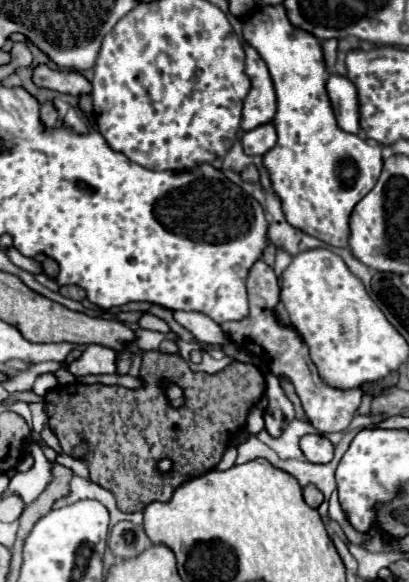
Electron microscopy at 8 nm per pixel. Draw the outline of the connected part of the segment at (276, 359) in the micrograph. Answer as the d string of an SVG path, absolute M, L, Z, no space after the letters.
M258 261L248 275L248 297L250 297L248 317L244 317L236 323L222 323L222 329L226 333L230 333L232 341L236 345L244 347L248 353L256 355L258 359L270 361L270 365L276 365L274 375L278 379L286 379L294 385L294 389L302 401L302 407L306 411L306 417L320 433L344 431L350 425L350 421L360 405L362 391L360 389L340 391L336 387L328 387L328 383L324 383L324 379L320 379L316 365L312 363L312 359L308 355L308 347L302 341L302 337L296 331L288 331L284 325L280 325L274 315L274 307L278 303L278 293L280 293L280 289L278 289L274 271L264 261Z

